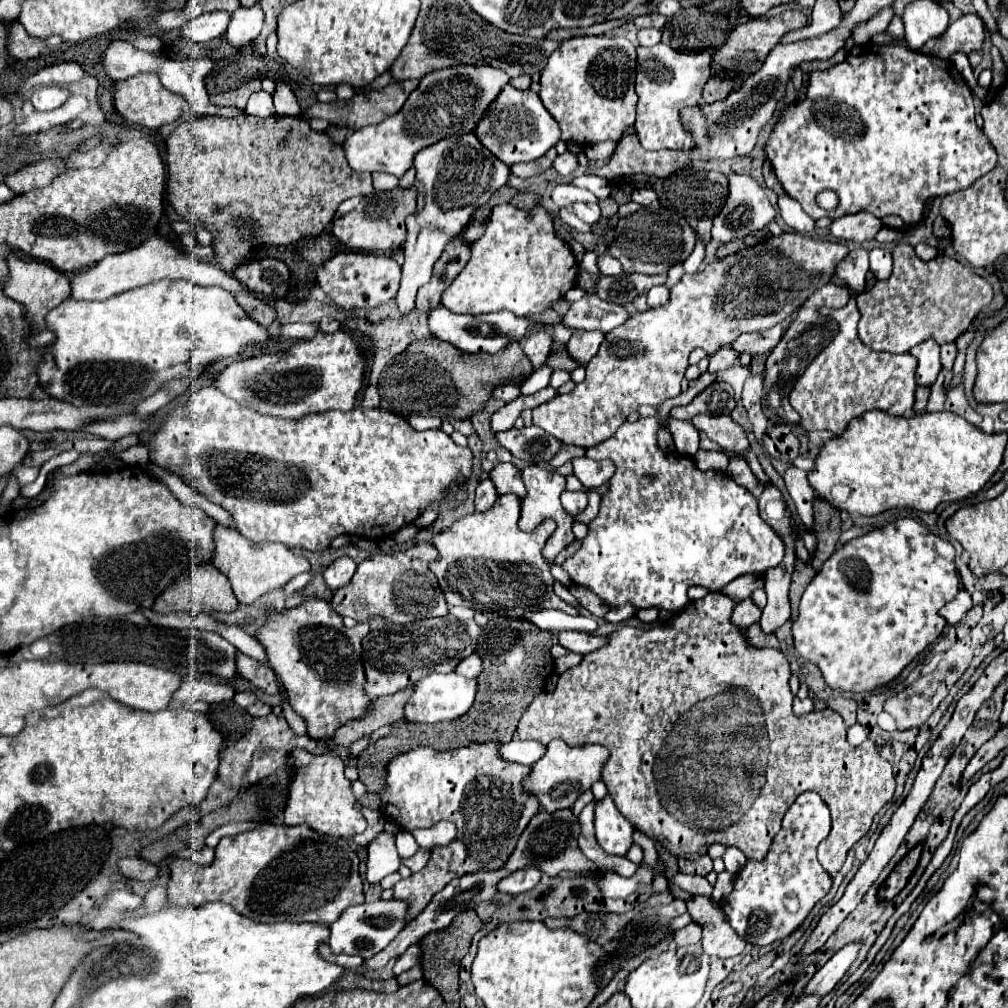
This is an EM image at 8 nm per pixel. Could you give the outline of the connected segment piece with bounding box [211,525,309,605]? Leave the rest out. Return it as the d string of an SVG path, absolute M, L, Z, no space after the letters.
M217 525L213 531L213 539L215 539L215 551L213 551L211 563L221 573L227 575L239 603L249 605L249 603L257 601L261 595L265 595L277 587L283 587L295 575L309 571L307 557L297 555L291 547L287 547L283 543L253 543L253 541L245 539L235 527Z

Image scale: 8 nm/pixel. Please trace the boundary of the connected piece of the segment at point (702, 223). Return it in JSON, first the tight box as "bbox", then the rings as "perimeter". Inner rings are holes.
{"bbox":[695,218,713,246],"perimeter":[[[703,218],[698,221],[697,226],[695,228],[697,235],[699,232],[700,234],[705,236],[705,237],[700,237],[705,246],[708,246],[708,244],[712,239],[712,237],[710,237],[712,225],[713,221],[711,218]]]}

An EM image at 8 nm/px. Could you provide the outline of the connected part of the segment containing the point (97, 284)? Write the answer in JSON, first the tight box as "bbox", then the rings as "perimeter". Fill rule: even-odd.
{"bbox":[71,235,253,299],"perimeter":[[[153,235],[145,245],[141,245],[139,249],[129,249],[125,253],[117,253],[117,255],[109,255],[103,261],[99,261],[95,267],[75,273],[71,277],[71,297],[73,299],[109,299],[113,295],[119,295],[123,291],[141,287],[141,285],[149,285],[157,279],[189,279],[201,285],[217,285],[221,289],[231,291],[233,295],[237,293],[253,293],[249,291],[249,287],[245,287],[239,279],[227,275],[223,269],[213,267],[213,265],[205,265],[201,261],[197,261],[195,257],[187,257],[181,255],[169,241]]]}

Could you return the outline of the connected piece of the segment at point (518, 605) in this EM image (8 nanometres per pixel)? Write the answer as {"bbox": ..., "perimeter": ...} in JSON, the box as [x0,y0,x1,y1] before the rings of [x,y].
{"bbox":[429,495,579,615],"perimeter":[[[505,495],[487,513],[471,513],[455,521],[449,529],[433,535],[439,557],[429,565],[449,605],[463,605],[475,611],[495,611],[501,615],[521,615],[527,609],[561,609],[579,615],[575,607],[563,603],[551,589],[553,575],[541,555],[545,539],[555,531],[555,521],[545,519],[535,531],[523,533],[517,527],[519,497]]]}

